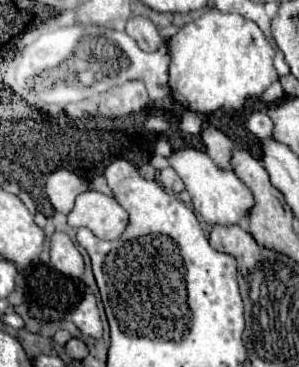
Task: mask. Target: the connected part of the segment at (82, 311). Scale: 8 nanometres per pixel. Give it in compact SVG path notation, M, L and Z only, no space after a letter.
M86 295L80 301L80 305L72 311L72 323L80 329L84 337L92 337L92 339L102 337L104 329L102 329L102 321L100 321L100 313L98 313L94 295Z

